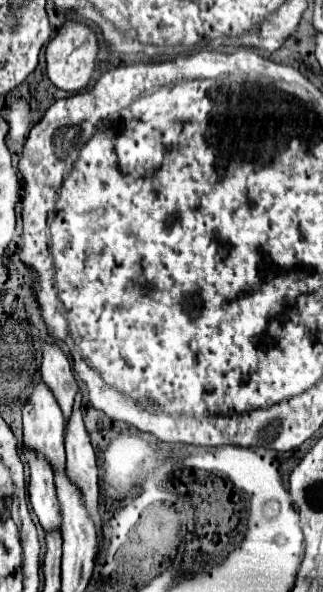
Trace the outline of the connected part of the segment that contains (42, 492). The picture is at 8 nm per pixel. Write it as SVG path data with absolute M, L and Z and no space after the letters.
M22 447L22 453L26 455L30 463L30 503L32 509L46 531L60 531L62 525L62 509L58 509L58 497L54 489L54 475L50 467L44 463L40 453L34 453L32 449Z

